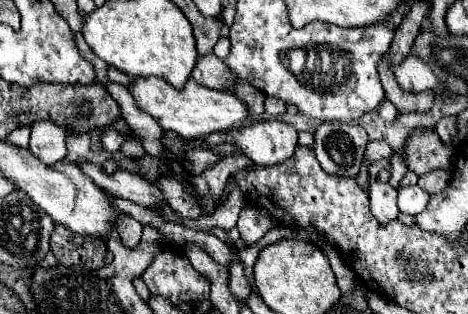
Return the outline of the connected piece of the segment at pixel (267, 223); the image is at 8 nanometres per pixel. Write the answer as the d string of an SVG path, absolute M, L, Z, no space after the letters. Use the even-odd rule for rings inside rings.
M244 205L236 227L240 231L240 239L246 243L246 247L250 247L258 239L262 239L274 225L276 221L264 209L258 209L254 205Z

